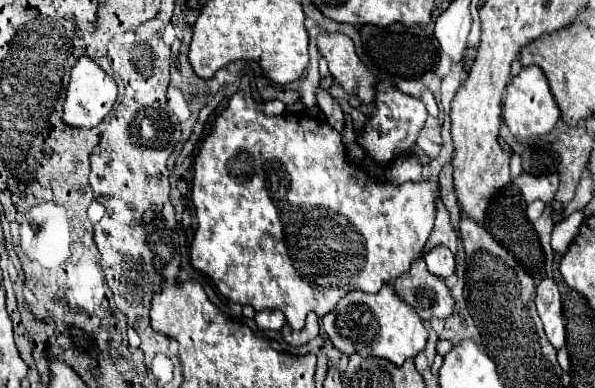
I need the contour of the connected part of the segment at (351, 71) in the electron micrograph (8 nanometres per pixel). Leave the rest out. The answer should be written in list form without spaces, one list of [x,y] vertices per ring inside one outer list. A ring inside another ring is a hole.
[[[340,32],[320,34],[316,40],[318,52],[326,58],[332,78],[352,96],[358,96],[364,104],[374,104],[376,78],[362,64],[354,52],[354,42]]]

